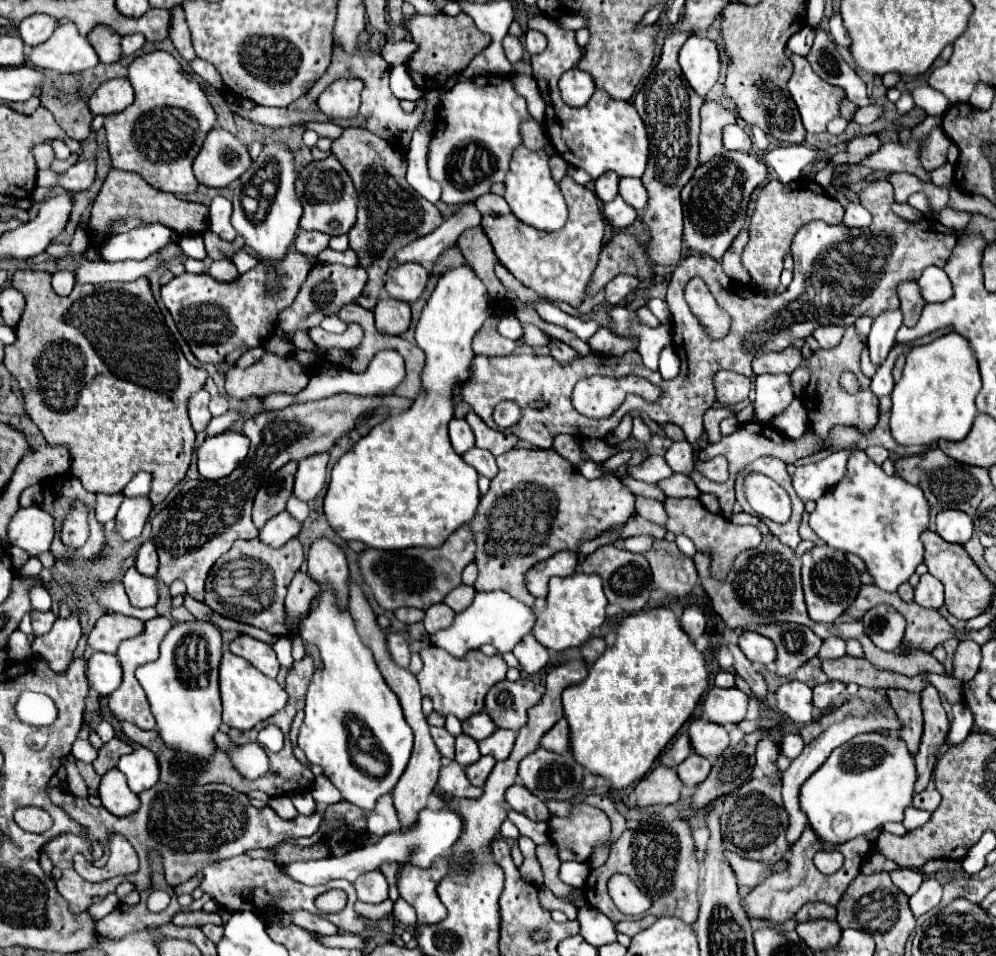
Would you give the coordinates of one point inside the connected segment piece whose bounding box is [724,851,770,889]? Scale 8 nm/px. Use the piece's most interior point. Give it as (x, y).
(748, 873)

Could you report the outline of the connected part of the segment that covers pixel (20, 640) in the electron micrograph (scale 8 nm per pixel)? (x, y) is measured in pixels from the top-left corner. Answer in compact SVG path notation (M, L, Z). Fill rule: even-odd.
M18 629L16 633L12 633L10 637L10 643L8 643L8 657L10 661L22 661L22 659L28 659L32 655L32 649L30 649L30 643L26 639L26 635Z

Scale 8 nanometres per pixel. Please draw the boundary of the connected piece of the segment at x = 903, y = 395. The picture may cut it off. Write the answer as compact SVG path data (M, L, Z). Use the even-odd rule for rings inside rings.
M948 333L934 339L928 345L912 347L906 355L906 365L902 369L902 377L892 391L892 411L890 411L890 431L892 437L900 445L932 445L940 439L946 441L962 441L974 423L976 417L976 395L980 391L980 373L976 369L976 359L972 357L972 349L958 333Z

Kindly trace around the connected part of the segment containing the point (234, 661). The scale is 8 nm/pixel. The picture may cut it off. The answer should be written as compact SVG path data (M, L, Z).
M224 651L222 663L220 663L220 693L222 693L222 705L224 705L222 721L228 727L234 727L240 731L248 731L256 723L270 719L288 703L288 693L284 691L284 687L278 685L276 679L262 675L252 665L248 665L248 661L244 661L242 657L236 657L230 651Z

